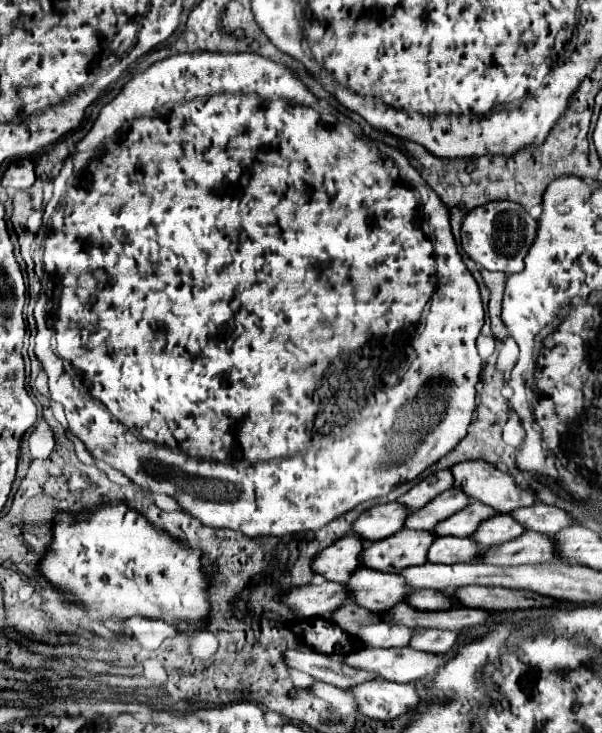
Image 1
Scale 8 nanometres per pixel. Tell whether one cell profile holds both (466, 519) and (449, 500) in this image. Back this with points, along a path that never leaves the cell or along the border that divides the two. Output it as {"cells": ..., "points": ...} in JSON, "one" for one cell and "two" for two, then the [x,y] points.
{"cells":"two","points":[[433,531],[433,528],[436,528],[439,522],[444,522],[449,516],[464,510],[472,500]]}

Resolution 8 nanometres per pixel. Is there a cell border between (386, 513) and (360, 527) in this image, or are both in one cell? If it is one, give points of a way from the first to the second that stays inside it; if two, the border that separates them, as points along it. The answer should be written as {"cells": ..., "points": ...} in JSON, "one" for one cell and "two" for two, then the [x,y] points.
{"cells":"one","points":[[383,510],[377,518]]}

